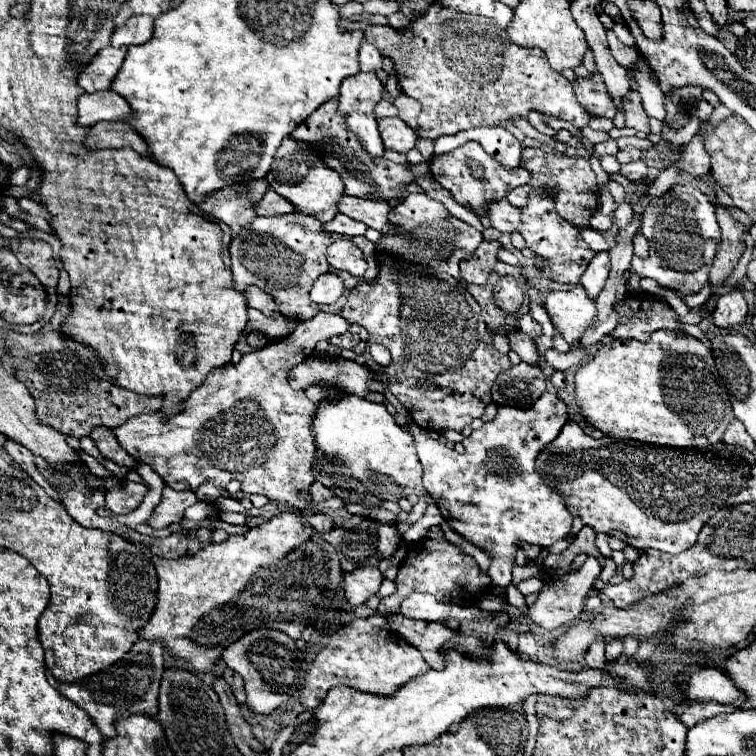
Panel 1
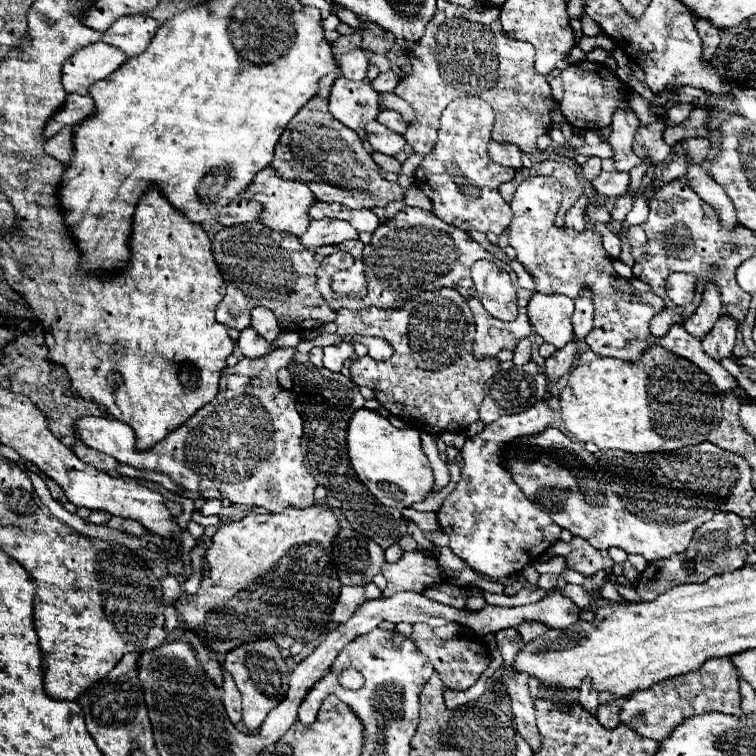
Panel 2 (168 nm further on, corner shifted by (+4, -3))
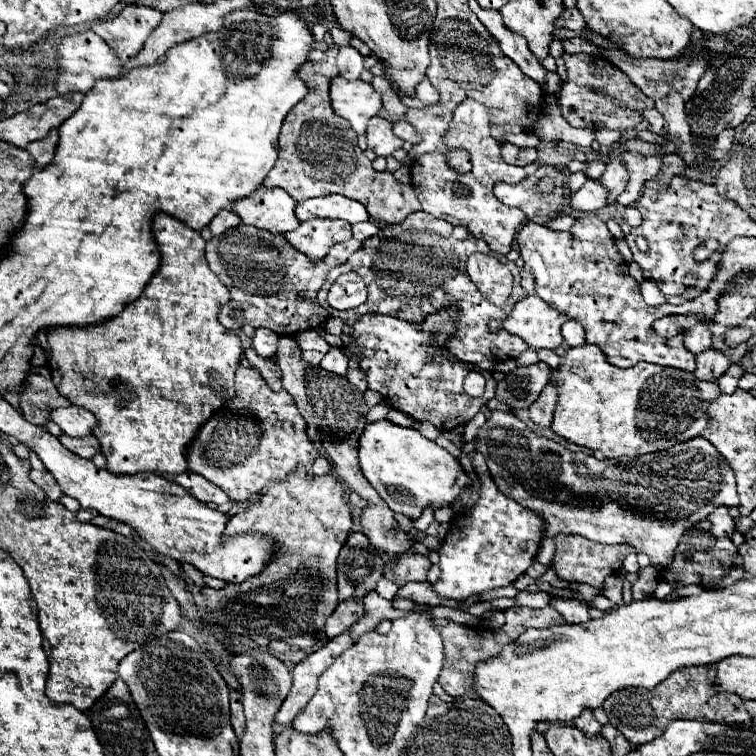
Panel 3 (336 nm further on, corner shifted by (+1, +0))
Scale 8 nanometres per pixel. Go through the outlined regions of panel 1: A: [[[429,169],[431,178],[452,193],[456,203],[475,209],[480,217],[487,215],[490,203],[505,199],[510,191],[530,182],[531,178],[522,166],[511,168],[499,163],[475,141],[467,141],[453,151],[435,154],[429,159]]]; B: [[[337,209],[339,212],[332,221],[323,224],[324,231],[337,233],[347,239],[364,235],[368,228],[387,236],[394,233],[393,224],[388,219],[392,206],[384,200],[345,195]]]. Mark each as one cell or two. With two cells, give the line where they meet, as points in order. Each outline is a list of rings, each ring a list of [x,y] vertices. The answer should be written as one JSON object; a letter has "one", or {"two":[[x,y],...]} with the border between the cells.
{"A":"one","B":{"two":[[338,212],[364,222],[369,227]]}}

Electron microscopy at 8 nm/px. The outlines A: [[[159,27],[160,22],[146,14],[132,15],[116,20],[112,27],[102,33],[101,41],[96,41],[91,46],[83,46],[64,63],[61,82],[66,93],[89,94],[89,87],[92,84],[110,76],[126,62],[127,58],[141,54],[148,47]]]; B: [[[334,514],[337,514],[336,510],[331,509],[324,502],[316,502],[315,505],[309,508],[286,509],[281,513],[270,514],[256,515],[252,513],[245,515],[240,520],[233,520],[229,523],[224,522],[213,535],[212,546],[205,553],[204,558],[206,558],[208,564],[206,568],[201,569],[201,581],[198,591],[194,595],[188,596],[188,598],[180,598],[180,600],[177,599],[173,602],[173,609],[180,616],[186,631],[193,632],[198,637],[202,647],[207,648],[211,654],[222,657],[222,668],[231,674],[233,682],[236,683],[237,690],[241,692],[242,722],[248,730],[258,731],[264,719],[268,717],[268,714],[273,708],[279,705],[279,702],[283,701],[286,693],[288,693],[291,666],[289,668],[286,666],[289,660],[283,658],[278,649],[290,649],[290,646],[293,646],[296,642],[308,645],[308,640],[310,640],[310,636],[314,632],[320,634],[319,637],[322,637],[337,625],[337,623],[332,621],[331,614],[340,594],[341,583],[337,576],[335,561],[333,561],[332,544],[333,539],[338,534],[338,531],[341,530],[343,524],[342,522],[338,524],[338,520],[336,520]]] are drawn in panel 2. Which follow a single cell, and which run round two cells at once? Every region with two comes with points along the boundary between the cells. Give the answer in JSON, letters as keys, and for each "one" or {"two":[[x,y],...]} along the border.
{"A":{"two":[[101,41],[117,47],[127,57]]},"B":{"two":[[279,647],[271,639],[255,639],[246,641],[221,656]]}}

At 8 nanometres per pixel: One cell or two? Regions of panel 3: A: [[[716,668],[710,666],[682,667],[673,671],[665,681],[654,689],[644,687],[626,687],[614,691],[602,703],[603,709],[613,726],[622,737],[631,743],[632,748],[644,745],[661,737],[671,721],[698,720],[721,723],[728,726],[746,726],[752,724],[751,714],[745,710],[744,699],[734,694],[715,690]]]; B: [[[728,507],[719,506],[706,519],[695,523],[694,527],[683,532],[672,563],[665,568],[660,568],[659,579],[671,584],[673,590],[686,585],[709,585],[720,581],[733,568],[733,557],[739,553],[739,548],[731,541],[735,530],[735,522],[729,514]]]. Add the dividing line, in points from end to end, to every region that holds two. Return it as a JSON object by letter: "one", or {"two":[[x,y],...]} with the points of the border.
{"A":"one","B":"one"}

